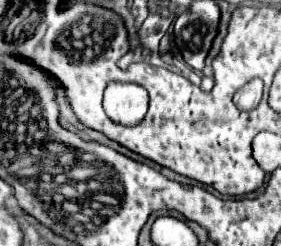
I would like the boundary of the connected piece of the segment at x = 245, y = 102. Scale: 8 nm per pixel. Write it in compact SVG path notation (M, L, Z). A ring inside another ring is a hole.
M252 80L236 92L234 104L242 110L252 110L258 106L260 98L262 98L262 80Z

